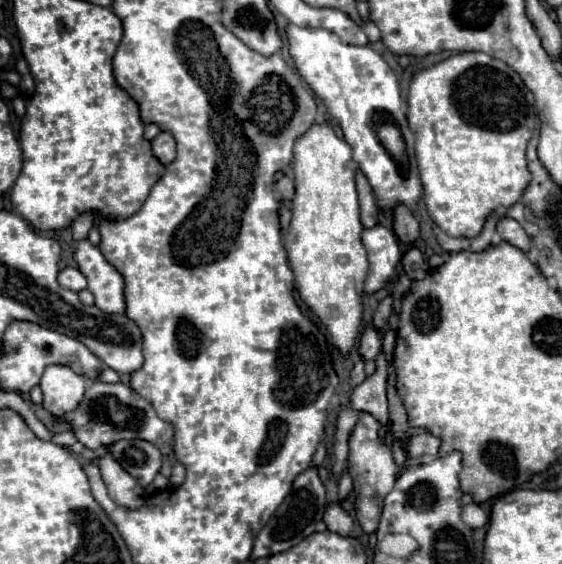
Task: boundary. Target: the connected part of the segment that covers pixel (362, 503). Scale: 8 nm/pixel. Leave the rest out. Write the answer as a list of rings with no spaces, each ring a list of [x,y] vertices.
[[[361,412],[357,418],[357,424],[349,436],[349,456],[345,464],[347,472],[353,478],[353,490],[357,494],[355,498],[355,510],[357,510],[357,520],[365,534],[377,532],[379,526],[379,516],[383,508],[383,498],[393,490],[395,484],[395,474],[397,474],[397,464],[391,456],[391,446],[387,444],[385,438],[381,438],[381,424],[377,418],[373,418],[367,412]]]

